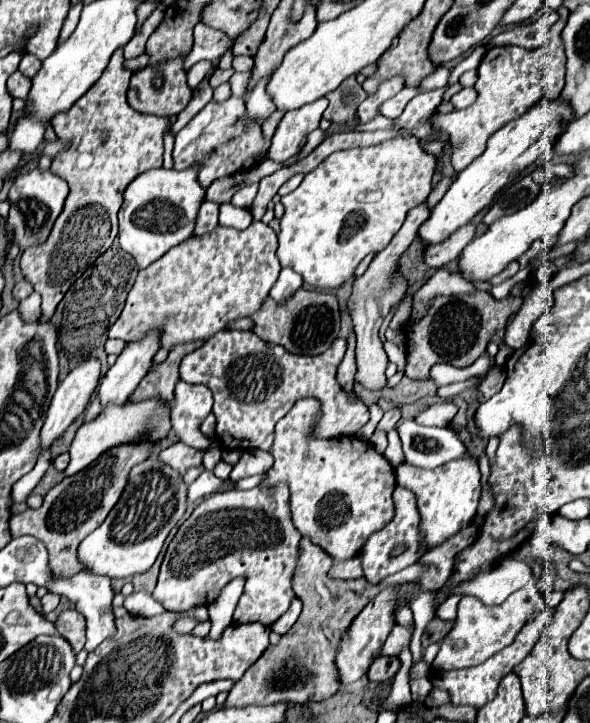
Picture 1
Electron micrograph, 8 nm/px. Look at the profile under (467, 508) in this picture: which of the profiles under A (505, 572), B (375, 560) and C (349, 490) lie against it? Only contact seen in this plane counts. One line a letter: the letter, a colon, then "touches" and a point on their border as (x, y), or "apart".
A: apart
B: touches (416, 512)
C: touches (395, 476)

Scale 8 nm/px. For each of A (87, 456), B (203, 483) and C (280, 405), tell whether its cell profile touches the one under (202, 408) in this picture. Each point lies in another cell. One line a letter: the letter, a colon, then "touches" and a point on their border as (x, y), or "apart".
A: touches (168, 419)
B: apart
C: touches (203, 385)

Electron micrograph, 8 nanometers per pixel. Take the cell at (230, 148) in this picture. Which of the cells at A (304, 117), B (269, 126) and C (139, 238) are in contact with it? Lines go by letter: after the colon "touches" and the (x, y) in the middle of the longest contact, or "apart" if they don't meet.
A: touches (268, 149)
B: touches (263, 136)
C: touches (197, 174)

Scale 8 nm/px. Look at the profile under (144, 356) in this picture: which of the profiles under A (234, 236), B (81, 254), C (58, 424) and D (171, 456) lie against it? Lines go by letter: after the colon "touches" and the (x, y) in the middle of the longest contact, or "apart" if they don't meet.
A: touches (146, 337)
B: apart
C: touches (97, 384)
D: apart

